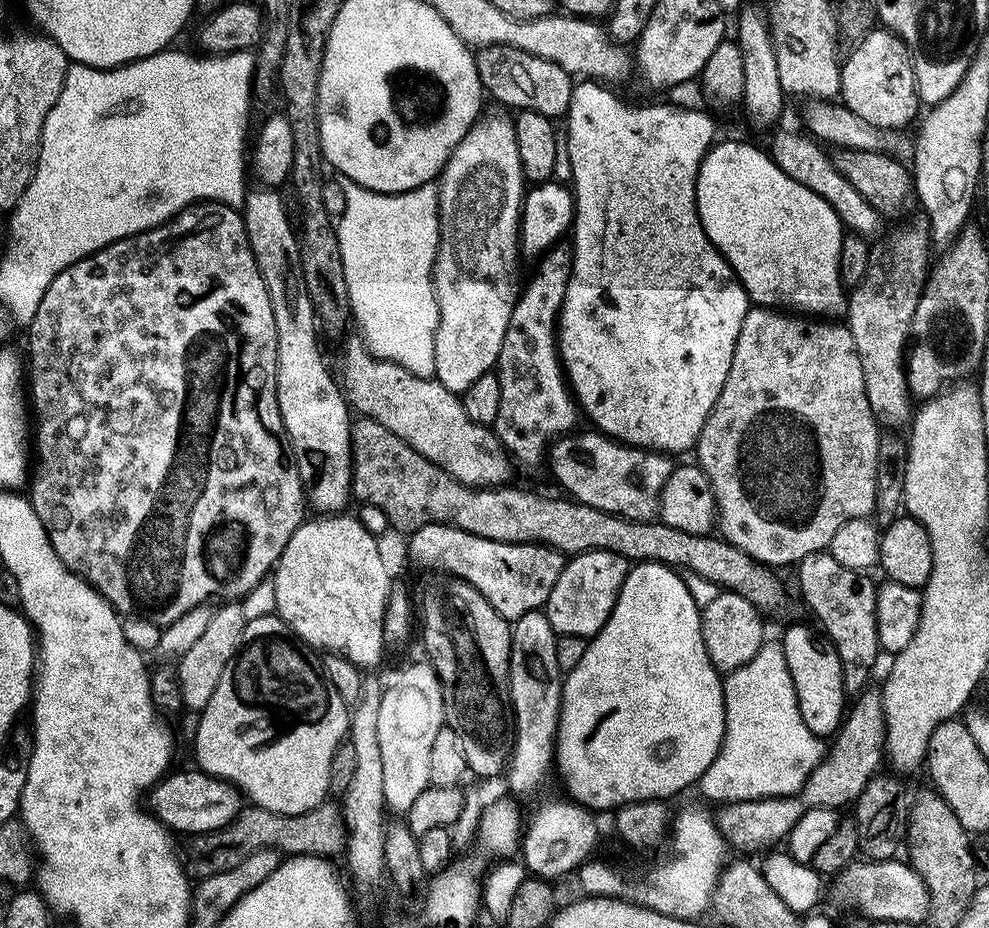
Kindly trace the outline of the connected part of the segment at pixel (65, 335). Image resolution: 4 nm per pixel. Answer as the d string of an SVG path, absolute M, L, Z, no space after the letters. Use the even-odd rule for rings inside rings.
M197 202L197 203L195 203L195 204L189 204L189 205L188 205L188 207L187 207L187 208L184 208L184 209L182 209L182 210L181 210L181 212L178 212L178 213L176 213L176 215L175 215L175 216L173 216L173 217L172 217L172 219L171 219L171 220L169 220L169 221L167 221L167 222L161 222L161 223L159 223L159 224L157 224L157 225L156 225L156 227L155 227L155 228L147 228L147 230L146 230L146 231L145 231L145 232L139 232L139 233L138 233L138 234L134 234L134 235L133 235L133 236L127 236L127 237L126 237L126 238L122 238L122 239L121 239L121 240L115 240L115 242L114 242L114 243L112 243L112 244L107 244L107 246L105 246L105 248L103 248L103 249L102 249L102 250L98 250L98 251L97 251L97 252L95 252L95 253L94 253L94 254L90 254L90 255L89 255L89 256L87 256L87 257L86 257L86 258L82 258L82 259L81 259L81 260L79 260L79 261L78 261L78 262L74 262L74 263L73 263L73 264L72 264L72 265L70 265L70 266L69 266L69 267L68 267L68 268L67 268L67 269L66 269L66 270L62 270L62 274L58 274L58 278L54 278L54 282L50 282L50 286L49 286L49 287L48 287L48 289L47 289L47 290L46 290L46 294L42 294L42 302L38 302L38 310L37 310L37 311L36 311L36 313L35 313L35 314L34 314L34 318L33 318L33 319L32 319L32 323L31 323L31 324L29 324L29 325L27 325L27 328L26 328L26 332L28 332L28 356L27 356L27 352L26 352L26 392L27 392L27 395L28 395L28 396L29 396L29 397L30 397L30 412L31 412L31 415L32 415L32 416L33 416L33 417L34 417L34 455L33 455L33 456L32 456L32 457L31 457L31 460L30 460L30 483L29 483L29 484L28 484L28 485L27 485L27 488L26 488L26 495L27 495L27 497L28 497L28 499L29 499L29 500L31 500L31 502L32 502L32 509L33 509L33 510L34 510L34 514L38 514L38 518L39 518L39 519L40 519L40 521L41 521L41 522L42 522L42 526L43 526L43 527L44 527L44 529L45 529L45 530L46 530L46 534L47 534L47 535L48 535L48 537L49 537L49 538L50 538L50 542L51 542L51 543L52 543L52 545L53 545L53 546L54 546L54 550L55 550L55 551L56 551L56 553L57 553L57 554L58 554L58 558L59 558L59 559L60 559L60 561L62 561L62 562L63 562L63 563L64 563L64 565L65 565L65 566L66 566L66 567L67 567L67 568L68 568L68 569L70 569L70 571L71 571L71 572L72 572L72 573L73 573L73 574L75 574L75 575L76 575L76 576L81 576L81 577L82 577L82 578L83 578L83 580L85 580L85 582L86 582L86 583L88 583L88 584L91 584L91 585L92 585L92 587L93 587L93 588L95 588L95 589L96 589L96 591L97 591L97 592L99 592L99 593L100 593L100 595L101 595L101 596L103 596L103 597L104 597L104 599L105 599L105 600L107 600L107 601L108 601L108 605L109 605L109 606L110 606L110 607L112 607L112 608L114 608L114 609L116 609L116 611L117 611L117 613L120 613L120 614L131 614L131 615L133 615L133 616L138 616L138 617L144 617L144 618L145 618L145 619L147 619L147 620L148 620L148 621L150 621L150 623L154 623L154 624L157 624L157 625L159 625L159 626L167 626L167 625L169 625L169 624L173 624L173 623L174 623L174 622L178 622L178 618L182 618L182 614L186 614L186 613L187 613L187 612L189 612L189 611L190 611L190 610L194 610L194 609L195 609L195 608L197 608L197 606L198 606L198 605L199 605L199 604L208 604L208 603L209 603L209 601L211 601L211 599L210 599L210 598L211 598L211 596L224 596L224 597L220 597L220 598L244 598L244 597L240 597L240 596L244 596L244 595L246 595L246 594L247 594L247 592L252 592L252 591L254 591L254 590L255 590L255 588L256 588L256 587L258 587L258 586L259 586L259 584L260 584L260 583L262 583L262 582L263 582L263 580L264 580L264 575L266 575L266 577L267 577L267 576L268 576L268 575L269 575L269 573L271 573L271 572L272 572L272 571L273 571L273 569L275 569L275 567L276 567L276 563L277 563L277 560L278 560L278 559L279 559L279 557L280 557L280 555L281 555L281 554L282 554L282 552L283 552L283 550L285 550L285 548L286 548L286 544L287 544L287 542L289 542L289 540L290 540L290 538L291 538L291 535L292 535L292 534L294 534L294 532L295 532L295 531L296 531L296 530L298 530L298 528L299 528L299 526L300 526L300 524L302 524L302 523L304 523L304 522L305 522L305 520L306 520L306 514L304 514L304 510L305 510L305 511L306 511L306 487L305 487L305 485L304 485L304 483L303 483L303 481L301 481L301 480L300 480L300 478L299 478L299 470L298 470L298 466L297 466L297 465L296 465L296 464L295 464L295 462L294 462L294 460L293 460L293 456L292 456L292 450L291 450L291 446L290 446L290 445L289 445L289 444L288 444L288 439L287 439L287 437L286 437L286 436L285 436L285 432L284 432L284 426L283 426L283 420L282 420L282 414L280 414L280 413L279 413L279 406L278 406L278 398L277 398L277 397L276 397L276 390L275 390L275 359L276 359L276 357L277 357L277 353L278 353L278 350L276 350L276 349L275 349L275 340L276 340L276 338L275 338L275 326L274 326L274 315L273 315L273 311L272 311L272 309L271 309L271 306L270 306L270 295L269 295L269 294L267 294L267 290L266 290L266 282L264 282L264 281L263 281L263 278L262 278L262 274L260 274L260 273L259 273L259 268L258 268L258 266L257 266L257 265L256 265L256 262L255 262L255 258L254 258L254 254L252 254L252 253L251 253L251 248L250 248L250 242L249 242L249 241L248 241L248 240L247 240L247 230L246 230L246 226L245 226L245 225L244 225L244 218L243 218L243 215L241 215L241 213L240 213L240 212L239 212L239 211L237 211L237 209L235 209L235 208L231 208L231 207L230 207L230 206L226 206L226 205L225 205L225 204L217 204L217 203L215 203L215 202Z

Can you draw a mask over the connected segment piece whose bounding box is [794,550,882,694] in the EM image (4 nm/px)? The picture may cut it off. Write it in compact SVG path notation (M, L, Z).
M827 550L806 554L806 558L795 565L794 572L805 606L820 619L821 626L828 631L827 639L840 654L845 693L865 691L868 671L875 666L876 655L882 652L876 625L877 581L872 581L871 575L842 566L842 562L836 561Z

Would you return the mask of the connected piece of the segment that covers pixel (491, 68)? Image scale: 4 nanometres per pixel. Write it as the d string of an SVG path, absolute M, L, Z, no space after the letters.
M501 44L481 48L475 57L480 87L487 95L489 92L498 103L505 104L511 110L534 110L553 118L567 117L574 80L566 70L562 70L562 66L546 62L546 58L526 54L526 50Z

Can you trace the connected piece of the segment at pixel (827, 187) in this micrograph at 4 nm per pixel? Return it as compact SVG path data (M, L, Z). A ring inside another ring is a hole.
M780 132L773 138L772 148L770 147L773 162L786 175L794 178L794 182L802 182L802 186L814 190L814 194L818 194L823 200L830 202L830 206L838 214L845 229L865 238L873 238L872 236L878 235L880 222L882 222L881 212L874 210L874 206L870 206L870 202L866 202L866 198L862 198L862 194L858 194L858 190L854 190L854 186L848 181L847 176L842 175L832 164L832 159L828 154L824 154L825 149L811 135L801 132Z

